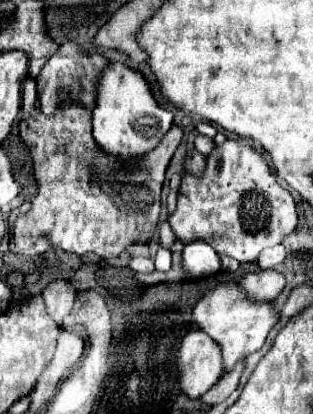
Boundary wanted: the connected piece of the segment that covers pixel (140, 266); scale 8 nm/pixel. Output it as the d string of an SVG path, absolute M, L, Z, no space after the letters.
M133 257L131 259L131 269L137 271L137 273L153 273L155 271L153 261L147 259L147 257Z

